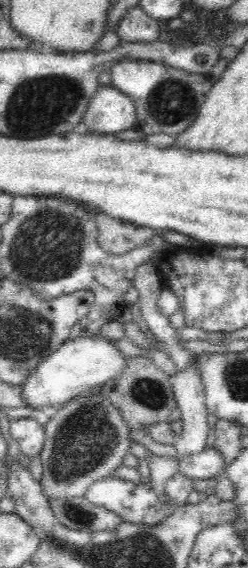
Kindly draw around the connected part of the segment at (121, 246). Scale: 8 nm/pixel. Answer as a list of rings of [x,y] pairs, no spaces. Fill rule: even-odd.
[[[105,213],[95,215],[100,247],[108,253],[120,254],[147,246],[152,241],[155,230],[142,227]]]

